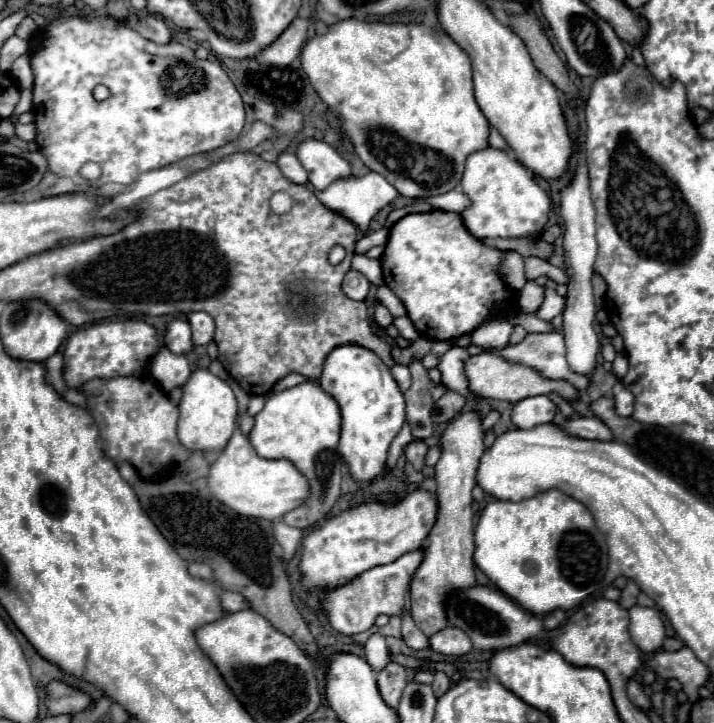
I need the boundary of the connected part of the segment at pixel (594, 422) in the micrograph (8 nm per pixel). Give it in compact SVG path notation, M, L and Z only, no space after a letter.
M571 417L565 423L561 423L567 433L583 439L599 439L599 441L611 441L613 433L611 429L599 419L599 417Z

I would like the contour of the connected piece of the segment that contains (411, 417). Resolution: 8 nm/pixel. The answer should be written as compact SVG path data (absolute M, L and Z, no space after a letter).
M413 359L409 365L409 371L413 375L411 387L403 393L405 395L405 417L411 425L411 433L415 439L427 439L433 435L433 421L431 421L431 405L445 393L445 387L435 387L429 381L427 369L421 365L421 361Z

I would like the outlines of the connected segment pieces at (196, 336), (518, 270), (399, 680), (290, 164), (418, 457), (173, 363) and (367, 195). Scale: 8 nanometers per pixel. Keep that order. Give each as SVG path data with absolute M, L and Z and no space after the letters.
M193 311L193 313L187 313L187 321L191 325L193 345L207 345L213 339L215 323L213 323L211 315L207 315L203 311Z
M515 251L505 253L503 257L503 267L501 267L501 277L505 279L507 285L513 289L521 289L525 285L525 275L523 275L523 257Z
M387 663L379 673L377 673L377 687L379 687L379 693L383 697L383 701L389 705L389 707L397 707L401 695L403 695L403 689L407 685L407 671L403 665L399 663Z
M283 151L277 159L277 167L285 175L285 179L289 179L291 183L297 183L297 185L307 183L307 171L303 169L303 165L299 165L299 159L293 153Z
M411 441L405 445L403 449L407 461L417 469L421 471L423 469L423 459L425 459L425 453L427 453L427 445L423 441Z
M161 349L153 357L149 373L165 391L171 391L173 387L181 387L189 379L191 365L185 355L175 355L169 349Z
M369 171L367 175L362 177L352 176L333 182L325 191L317 193L317 199L333 213L359 225L361 231L365 233L369 227L369 221L375 217L375 213L381 211L385 205L389 205L397 195L399 195L397 189L385 177L374 171Z

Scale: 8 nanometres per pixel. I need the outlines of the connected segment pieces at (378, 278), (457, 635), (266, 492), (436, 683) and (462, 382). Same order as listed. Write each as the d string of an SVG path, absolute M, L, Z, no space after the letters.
M355 255L351 261L351 267L359 273L363 273L369 281L376 286L384 285L382 267L379 259L369 259L365 255Z
M445 627L429 637L429 649L435 653L441 653L441 655L459 657L459 655L469 653L471 647L473 647L471 641L467 641L467 635L461 629Z
M237 421L237 431L233 433L229 445L225 447L223 455L211 465L209 473L209 489L215 499L225 503L229 509L237 511L243 517L261 517L261 519L281 519L285 513L301 507L309 495L311 495L311 485L309 479L287 459L261 459L255 449L251 449L249 439L239 431L239 421Z
M435 671L435 679L433 679L431 687L433 687L433 693L437 697L441 697L451 687L451 681L449 681L449 677L443 671Z
M451 347L447 353L439 357L437 369L441 371L441 381L447 389L453 389L463 397L473 399L471 393L467 393L467 377L463 377L463 361L467 357L469 353L463 347Z

